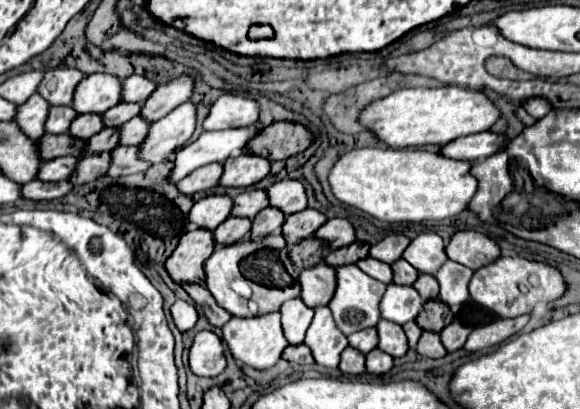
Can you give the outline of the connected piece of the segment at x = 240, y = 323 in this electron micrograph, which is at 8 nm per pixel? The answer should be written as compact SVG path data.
M269 313L269 315L261 315L261 317L251 317L251 319L233 317L227 325L223 325L223 341L227 343L231 355L237 361L243 361L245 365L249 365L253 369L273 367L281 359L283 349L289 345L283 335L283 329L281 329L279 313Z

